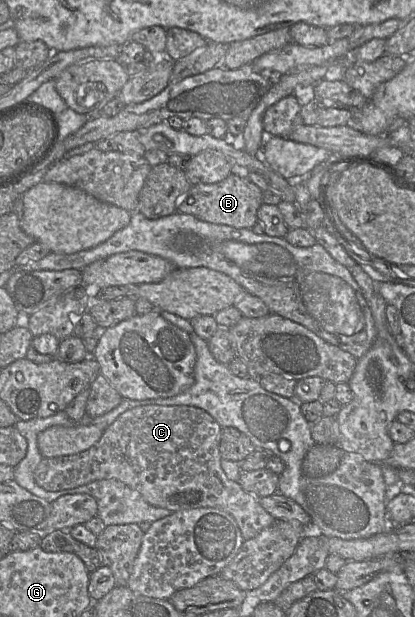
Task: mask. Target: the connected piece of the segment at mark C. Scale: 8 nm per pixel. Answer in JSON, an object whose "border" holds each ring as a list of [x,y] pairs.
{"border":[[[145,405],[121,414],[102,434],[99,441],[78,454],[44,458],[34,471],[38,486],[50,492],[72,489],[97,480],[115,479],[136,490],[144,500],[171,513],[195,508],[216,507],[228,512],[236,521],[244,540],[256,537],[270,527],[275,518],[259,503],[259,498],[230,480],[222,470],[219,451],[222,427],[203,409],[188,405]]]}

